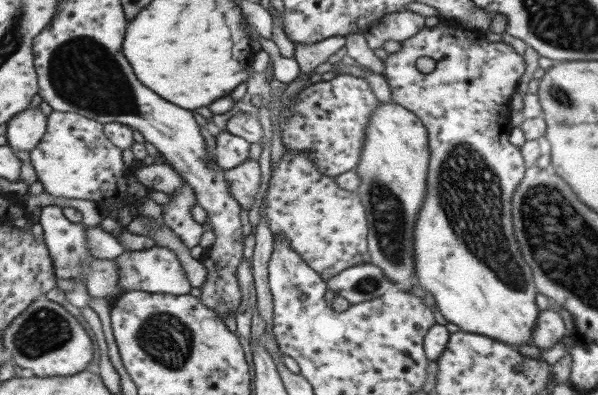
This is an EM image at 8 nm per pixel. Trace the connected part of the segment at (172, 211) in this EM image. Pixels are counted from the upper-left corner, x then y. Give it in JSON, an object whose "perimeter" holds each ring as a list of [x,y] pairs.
{"perimeter":[[[182,179],[182,187],[176,193],[168,193],[168,195],[171,201],[162,205],[164,211],[162,222],[192,250],[199,245],[206,226],[197,223],[191,215],[191,207],[196,206],[198,197],[186,179]]]}

